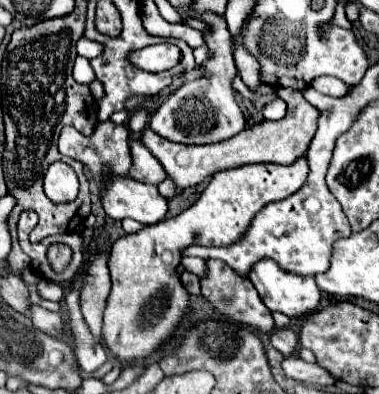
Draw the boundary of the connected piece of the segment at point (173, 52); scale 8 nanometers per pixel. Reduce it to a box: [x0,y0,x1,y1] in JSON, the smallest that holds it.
[129,43,179,73]

